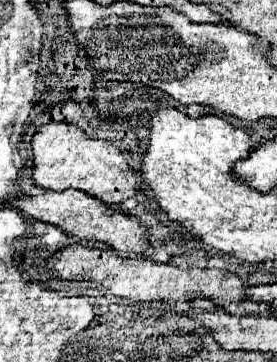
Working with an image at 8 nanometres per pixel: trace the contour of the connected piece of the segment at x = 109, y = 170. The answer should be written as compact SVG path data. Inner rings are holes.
M47 124L37 128L31 138L33 172L31 180L45 190L77 188L101 200L103 204L117 204L131 198L139 190L137 176L127 166L123 154L109 140L91 140L71 124Z

